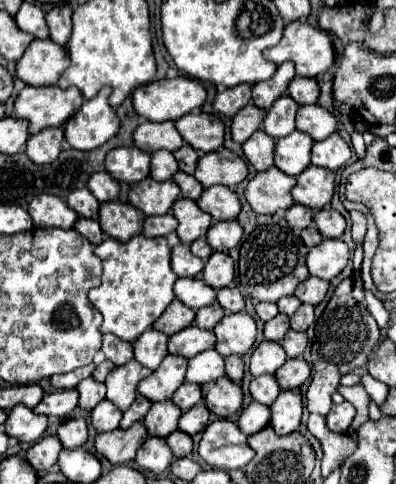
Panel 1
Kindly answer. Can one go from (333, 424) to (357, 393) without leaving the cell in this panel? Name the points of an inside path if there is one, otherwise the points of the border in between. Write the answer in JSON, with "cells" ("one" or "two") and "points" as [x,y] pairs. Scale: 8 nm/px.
{"cells":"two","points":[[345,401],[350,402],[356,408],[356,416],[354,417],[354,420],[352,421],[347,433]]}

